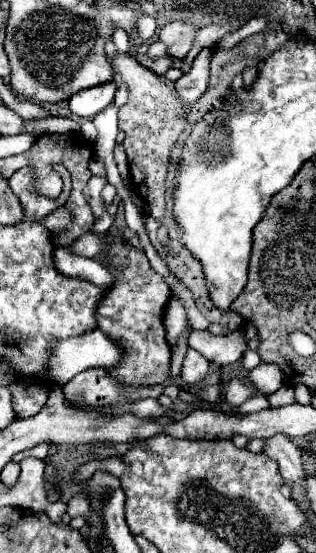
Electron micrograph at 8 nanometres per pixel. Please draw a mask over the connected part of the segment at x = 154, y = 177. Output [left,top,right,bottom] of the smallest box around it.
[110,53,184,219]

